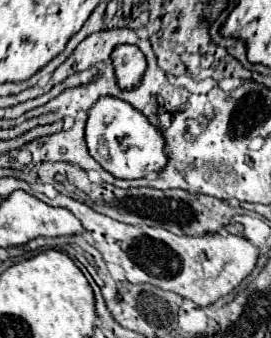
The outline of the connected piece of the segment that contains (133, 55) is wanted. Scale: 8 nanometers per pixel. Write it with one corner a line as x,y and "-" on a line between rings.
119,46
113,50
111,58
113,58
119,88
131,90
133,86
137,86
141,82
147,62
137,46

